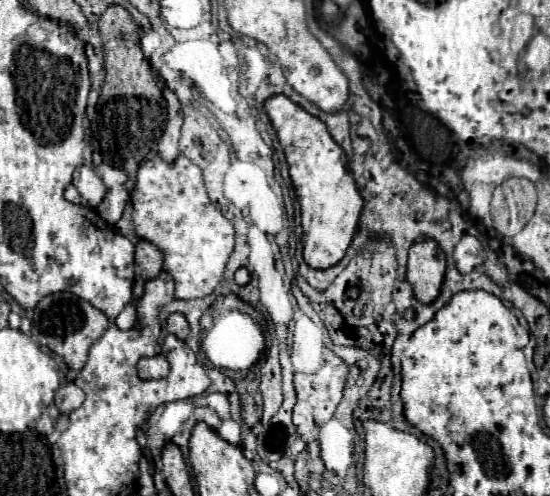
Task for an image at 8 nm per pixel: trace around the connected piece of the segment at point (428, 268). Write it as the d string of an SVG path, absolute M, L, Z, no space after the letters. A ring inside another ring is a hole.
M436 241L414 243L410 247L406 279L422 305L434 303L436 297L440 295L444 271L446 271L446 257Z

